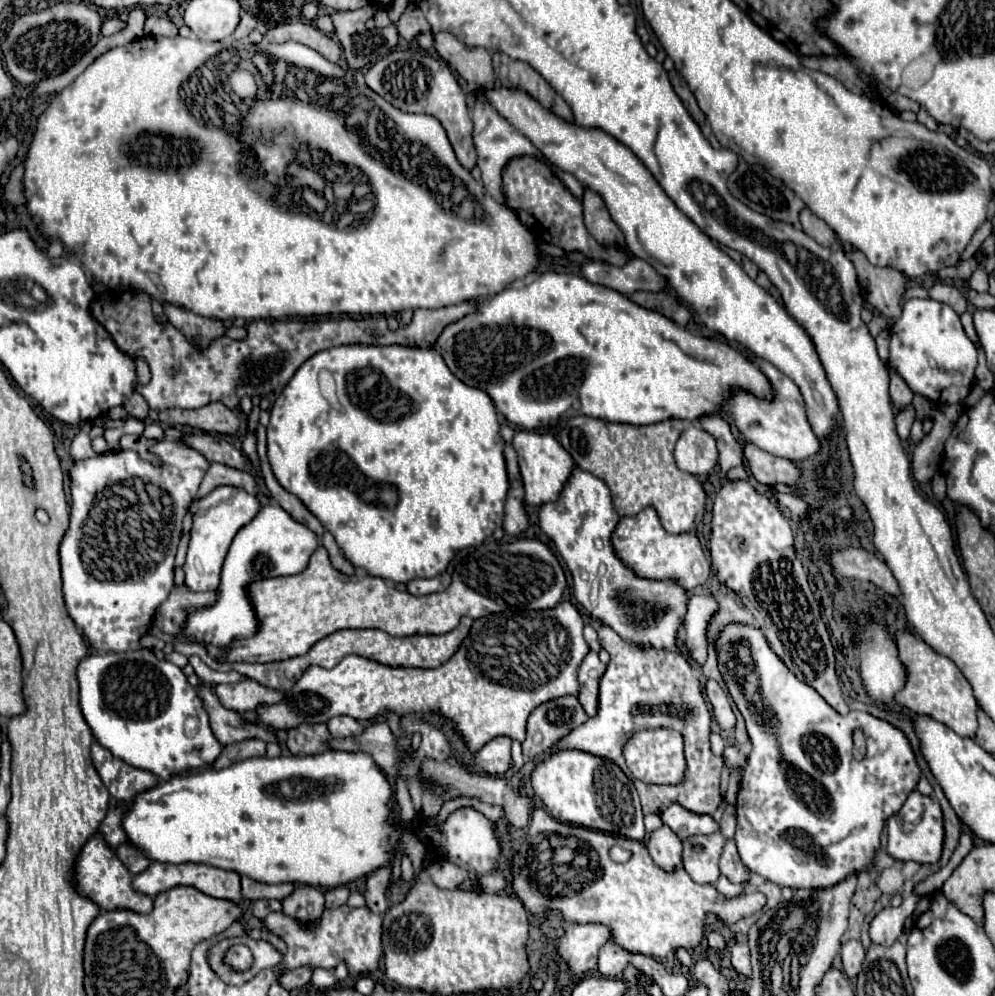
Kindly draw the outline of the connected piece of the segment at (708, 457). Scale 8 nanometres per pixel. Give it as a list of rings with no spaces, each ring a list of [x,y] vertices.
[[[690,425],[682,431],[676,447],[674,459],[678,469],[692,475],[706,475],[718,461],[716,441],[698,425]]]

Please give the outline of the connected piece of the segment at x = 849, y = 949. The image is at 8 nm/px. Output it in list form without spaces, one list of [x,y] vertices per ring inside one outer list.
[[[856,939],[846,941],[846,943],[842,945],[840,955],[842,955],[844,973],[846,973],[848,977],[852,977],[852,979],[854,979],[854,977],[860,973],[860,969],[862,969],[862,961],[864,961],[864,955],[866,955],[866,951],[864,951],[862,943],[860,943],[860,941],[856,941]]]

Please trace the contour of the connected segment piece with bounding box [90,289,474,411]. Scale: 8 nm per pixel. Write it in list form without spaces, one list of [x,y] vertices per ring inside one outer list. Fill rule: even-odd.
[[[112,289],[100,291],[94,295],[90,303],[90,315],[110,333],[116,347],[132,359],[142,357],[150,367],[150,383],[134,387],[140,393],[150,409],[164,411],[172,407],[180,409],[200,409],[212,401],[220,401],[226,407],[234,409],[244,395],[268,395],[284,389],[284,385],[292,379],[296,369],[310,359],[314,353],[352,345],[352,343],[378,343],[378,345],[408,345],[408,347],[434,347],[438,335],[444,331],[448,323],[462,319],[474,311],[472,303],[458,303],[442,309],[416,309],[412,323],[404,329],[390,331],[386,327],[384,317],[368,317],[368,319],[284,319],[284,321],[252,321],[248,325],[248,337],[244,341],[232,341],[228,337],[220,337],[212,341],[206,351],[198,351],[188,339],[172,325],[158,323],[152,313],[150,299],[144,293]],[[374,327],[378,337],[366,335],[364,329]]]

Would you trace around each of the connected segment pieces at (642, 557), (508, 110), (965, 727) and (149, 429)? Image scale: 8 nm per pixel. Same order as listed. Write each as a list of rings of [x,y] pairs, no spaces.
[[[646,507],[634,517],[620,517],[612,533],[612,549],[626,563],[626,567],[636,571],[636,575],[640,575],[642,579],[674,579],[686,591],[694,591],[696,587],[704,585],[710,577],[710,561],[706,559],[698,537],[694,533],[666,533],[654,507]]]
[[[498,87],[484,93],[500,115],[506,117],[522,135],[526,135],[546,159],[562,171],[572,173],[584,187],[596,191],[604,199],[614,223],[626,237],[628,249],[636,257],[656,265],[654,269],[668,279],[678,297],[682,297],[698,313],[710,331],[716,331],[728,341],[746,347],[756,357],[770,361],[784,375],[788,375],[804,397],[808,421],[814,435],[820,439],[820,445],[828,447],[834,443],[838,399],[826,379],[810,335],[768,291],[752,281],[738,263],[724,255],[710,241],[710,237],[672,203],[672,199],[668,199],[642,161],[608,133],[562,121],[520,89]]]
[[[900,631],[896,635],[896,639],[898,639],[900,659],[908,671],[906,685],[896,695],[898,703],[902,703],[904,707],[908,707],[914,713],[930,715],[932,719],[948,725],[960,737],[972,739],[976,735],[976,727],[978,727],[978,719],[976,719],[978,703],[976,703],[972,687],[970,687],[968,679],[962,675],[962,671],[952,663],[952,659],[936,653],[920,637],[916,637],[908,631]]]
[[[148,423],[148,425],[144,427],[144,433],[142,433],[142,437],[146,437],[146,439],[156,439],[156,441],[162,441],[162,439],[164,439],[164,429],[162,429],[162,425],[158,425],[158,423]]]

